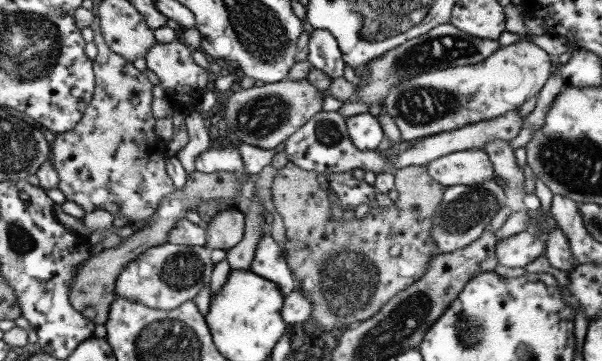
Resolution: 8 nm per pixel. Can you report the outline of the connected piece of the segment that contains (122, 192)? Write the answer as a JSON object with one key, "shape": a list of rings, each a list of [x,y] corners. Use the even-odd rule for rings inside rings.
{"shape":[[[97,16],[91,26],[93,42],[98,46],[98,57],[94,60],[97,87],[94,100],[87,108],[86,116],[77,128],[65,134],[56,134],[52,143],[52,162],[59,174],[58,188],[64,193],[66,200],[80,205],[85,213],[106,210],[113,217],[124,215],[130,225],[137,226],[157,210],[159,203],[167,194],[174,191],[171,179],[165,172],[165,152],[153,152],[157,136],[153,134],[151,116],[151,86],[139,70],[131,66],[119,53],[115,53],[103,40],[102,21]]]}

